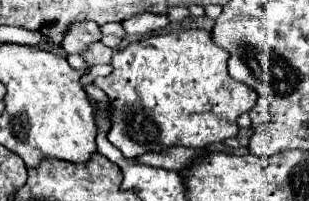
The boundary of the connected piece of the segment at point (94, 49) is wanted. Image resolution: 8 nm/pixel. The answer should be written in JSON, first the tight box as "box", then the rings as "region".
{"box":[80,41,114,65],"region":[[[100,41],[90,43],[90,45],[88,45],[88,49],[84,49],[84,51],[80,53],[80,57],[82,57],[88,65],[102,65],[102,63],[110,63],[112,55],[114,55],[114,51],[112,51],[112,49],[108,49],[108,47],[106,47],[104,43],[100,43]]]}

